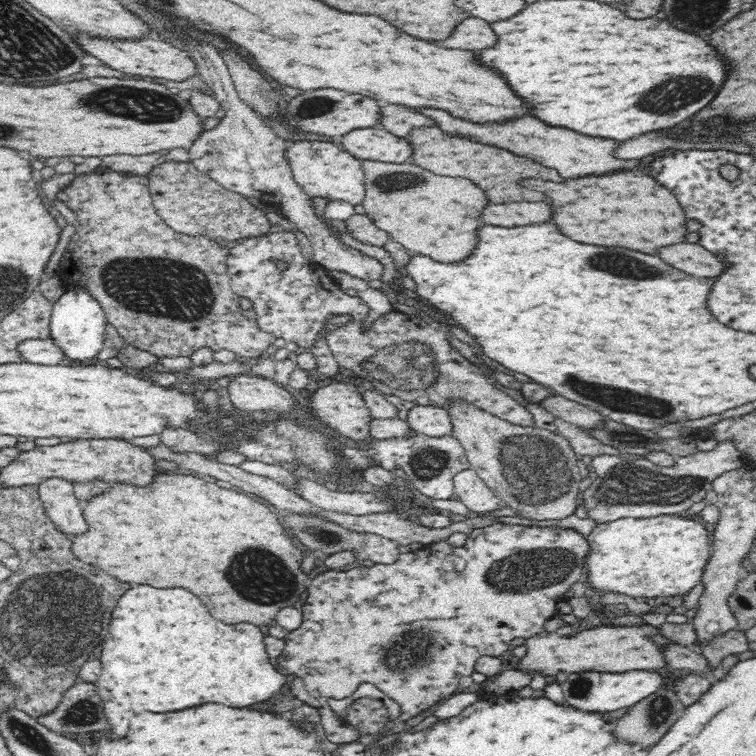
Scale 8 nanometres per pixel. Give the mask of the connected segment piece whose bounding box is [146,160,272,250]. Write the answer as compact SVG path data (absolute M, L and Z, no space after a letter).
M190 160L161 162L146 176L154 210L173 232L204 237L228 250L243 240L272 234L270 220L263 209L251 204L243 194L222 186Z

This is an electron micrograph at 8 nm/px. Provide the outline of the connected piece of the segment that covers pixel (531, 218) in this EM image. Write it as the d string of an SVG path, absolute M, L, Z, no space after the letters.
M510 202L510 204L488 204L480 218L494 226L524 226L550 220L550 208L546 202Z

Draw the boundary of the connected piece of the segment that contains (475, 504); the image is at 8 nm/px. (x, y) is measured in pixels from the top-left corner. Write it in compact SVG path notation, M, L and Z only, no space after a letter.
M466 469L454 476L454 498L463 502L475 513L504 510L507 504L488 486L474 469Z

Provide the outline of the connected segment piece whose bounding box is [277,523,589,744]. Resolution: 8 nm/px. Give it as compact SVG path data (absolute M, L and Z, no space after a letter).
M493 523L484 528L473 530L463 546L451 546L447 541L429 544L422 549L409 553L400 553L399 559L390 564L375 564L366 567L363 564L344 572L328 570L322 576L315 578L310 584L306 604L303 605L303 621L300 628L293 630L285 639L287 642L284 654L278 658L280 668L284 668L284 674L288 677L291 692L296 697L311 706L318 707L321 712L322 726L330 742L334 744L346 744L359 739L358 730L341 724L332 714L328 698L344 698L350 696L361 682L371 682L389 698L394 699L402 708L403 720L410 719L422 710L434 706L436 702L451 697L458 690L458 680L461 676L470 676L475 672L475 662L481 656L502 656L514 638L529 639L532 636L543 633L546 621L556 616L555 606L560 598L571 592L570 587L579 582L584 568L584 557L589 550L585 536L572 529L559 529L556 527L535 527L525 525L510 525L506 523Z

